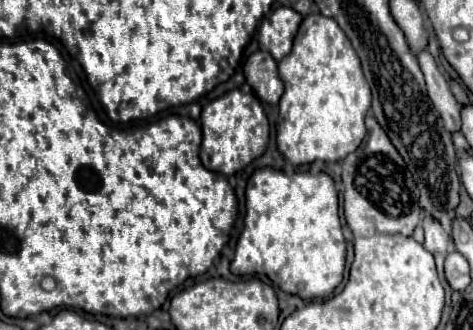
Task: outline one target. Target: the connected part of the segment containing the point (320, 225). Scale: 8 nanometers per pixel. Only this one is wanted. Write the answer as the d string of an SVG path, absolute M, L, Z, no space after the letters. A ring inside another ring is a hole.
M261 168L249 178L245 228L231 262L235 276L265 274L277 288L303 300L327 298L343 280L345 254L337 190L327 174L287 176L275 168Z

